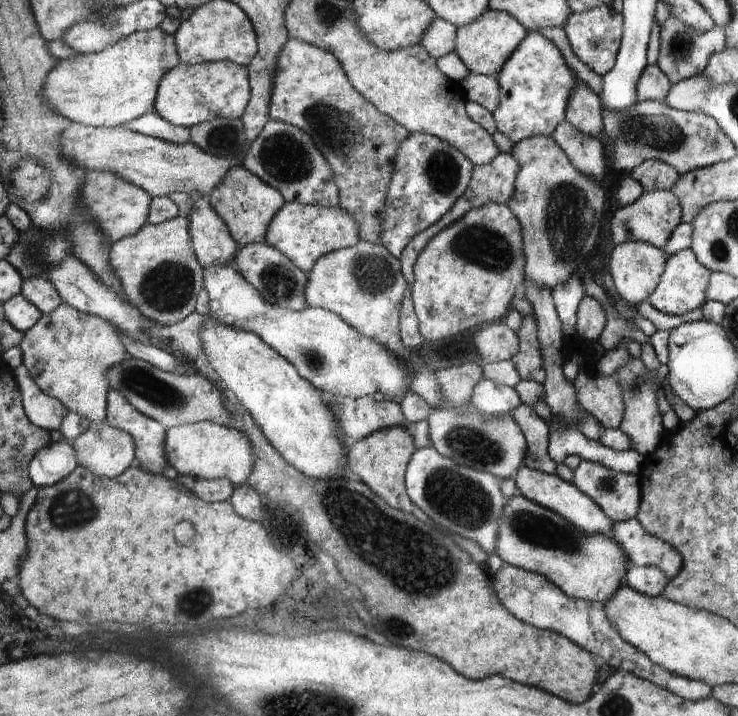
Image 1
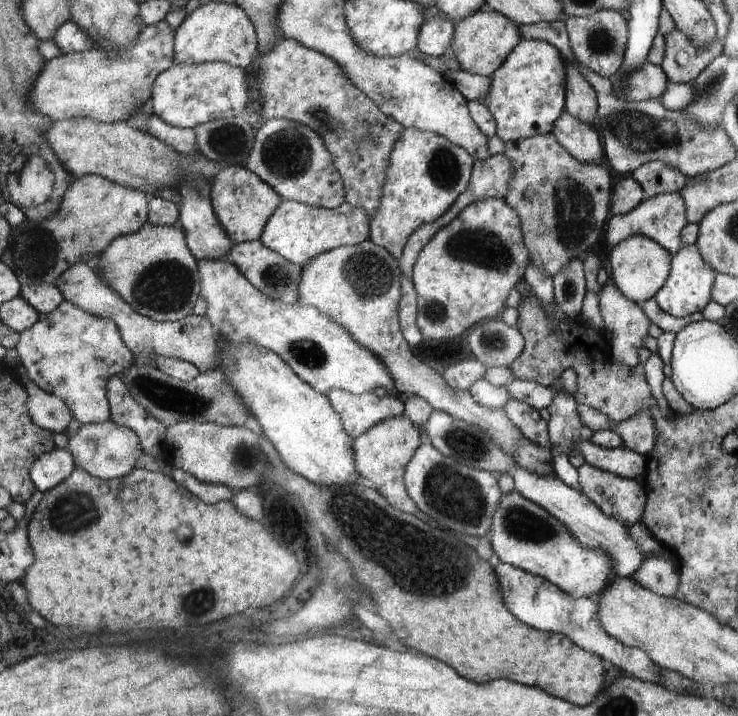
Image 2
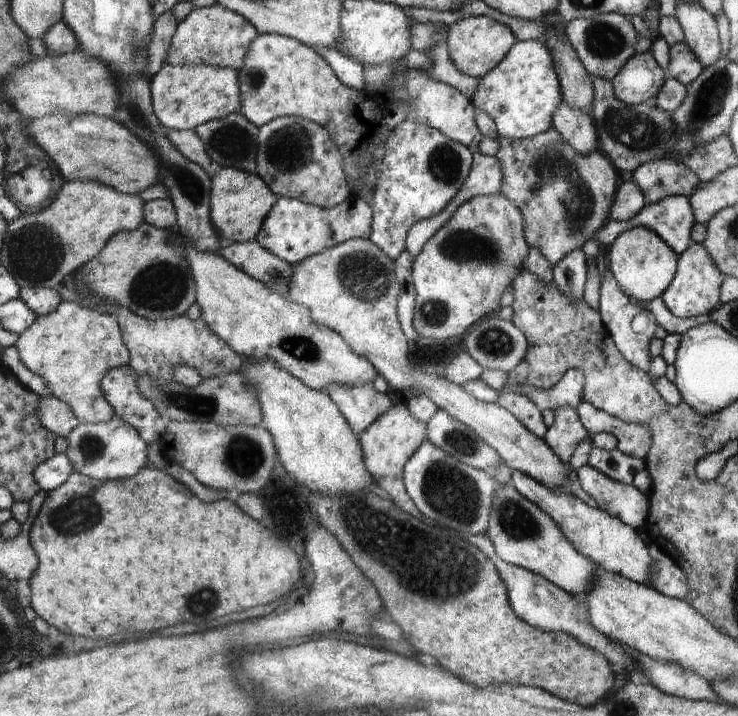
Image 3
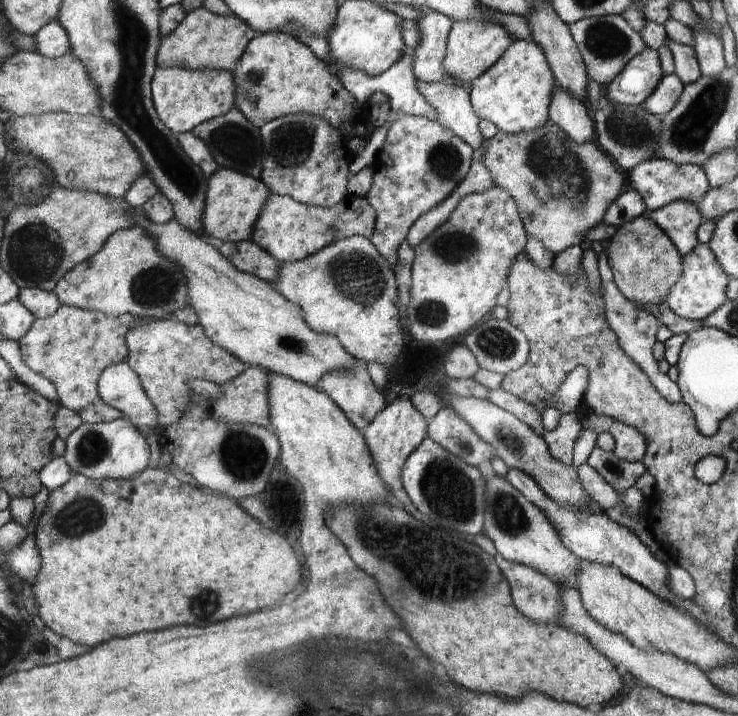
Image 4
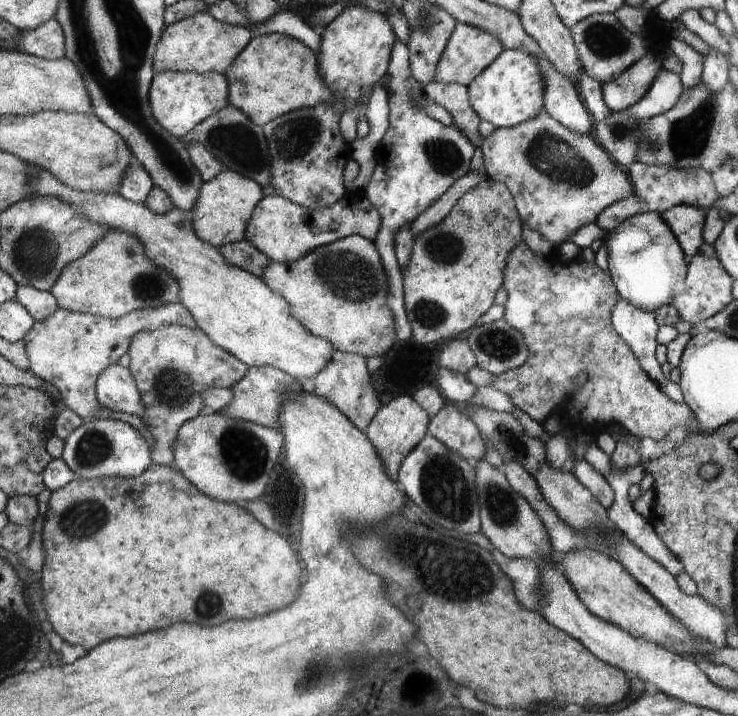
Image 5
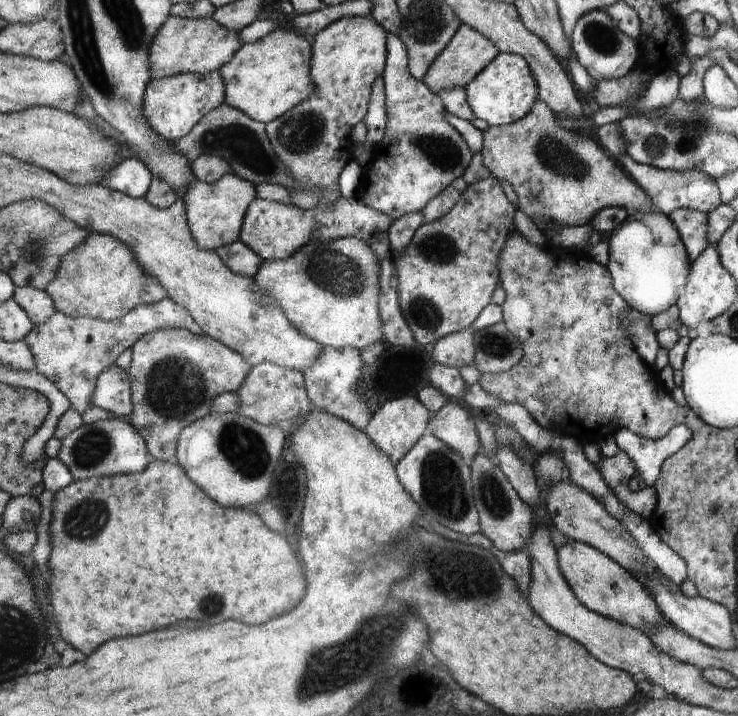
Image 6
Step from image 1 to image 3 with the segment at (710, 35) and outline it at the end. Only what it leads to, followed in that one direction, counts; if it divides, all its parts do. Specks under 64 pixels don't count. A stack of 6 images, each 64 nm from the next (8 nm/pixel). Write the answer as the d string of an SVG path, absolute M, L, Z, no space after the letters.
M686 41L673 44L670 59L665 74L670 78L676 78L685 87L694 82L702 72L703 66L700 60L696 58L696 53L692 52Z

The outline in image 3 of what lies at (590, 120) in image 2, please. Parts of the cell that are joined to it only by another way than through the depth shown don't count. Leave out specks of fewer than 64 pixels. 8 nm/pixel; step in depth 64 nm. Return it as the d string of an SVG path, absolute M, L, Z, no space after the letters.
M554 12L549 13L544 22L552 26L546 36L546 46L552 51L557 73L560 75L561 91L564 101L574 110L590 112L596 104L596 88L593 78L585 65L578 58L577 51L566 35L565 22L561 16Z

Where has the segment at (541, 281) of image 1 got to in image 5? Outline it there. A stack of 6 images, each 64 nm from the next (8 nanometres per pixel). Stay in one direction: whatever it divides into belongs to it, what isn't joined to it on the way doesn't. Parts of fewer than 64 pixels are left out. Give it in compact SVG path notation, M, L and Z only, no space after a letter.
M545 109L534 117L532 121L524 122L512 128L495 128L490 136L483 138L480 146L483 152L483 162L489 179L505 184L513 194L521 221L528 228L536 230L546 238L552 252L570 241L579 229L592 225L600 220L601 213L614 202L622 198L637 196L632 194L632 186L616 166L614 160L586 134L574 134L562 126L557 119Z

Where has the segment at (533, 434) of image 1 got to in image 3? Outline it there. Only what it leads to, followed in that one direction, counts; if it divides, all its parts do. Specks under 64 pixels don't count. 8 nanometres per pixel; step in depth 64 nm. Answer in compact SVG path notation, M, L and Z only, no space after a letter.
M498 391L496 404L508 410L514 418L518 418L526 426L528 432L532 432L538 438L545 439L547 426L541 410L538 410L538 406L532 400L514 392Z

